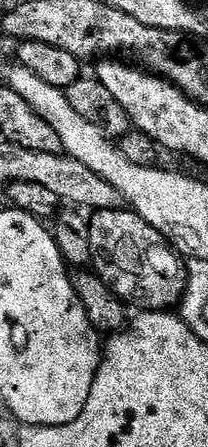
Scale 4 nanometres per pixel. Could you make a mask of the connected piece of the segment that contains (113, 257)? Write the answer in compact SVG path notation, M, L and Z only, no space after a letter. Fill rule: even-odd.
M127 207L101 209L91 214L88 226L91 268L121 301L132 307L137 305L140 311L172 311L184 300L184 288L188 286L185 258L146 219Z

